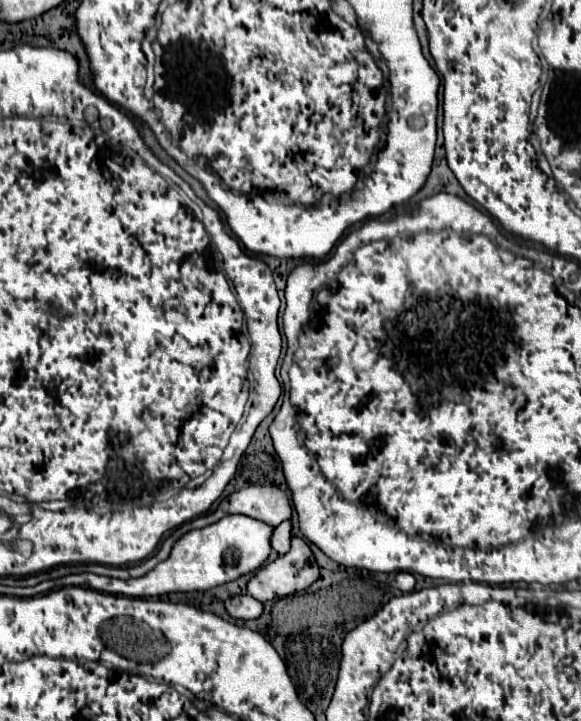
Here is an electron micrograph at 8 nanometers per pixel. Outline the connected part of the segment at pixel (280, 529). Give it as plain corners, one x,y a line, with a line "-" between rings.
284,521
278,527
274,527
270,545
278,555
282,555
282,553
286,553
290,549
290,521

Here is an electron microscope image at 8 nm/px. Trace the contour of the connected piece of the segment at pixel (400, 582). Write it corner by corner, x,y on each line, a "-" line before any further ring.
402,571
402,573
396,575
396,587
398,587
402,593
410,593
410,591
414,589
414,583
416,583
416,579
414,579
412,573

